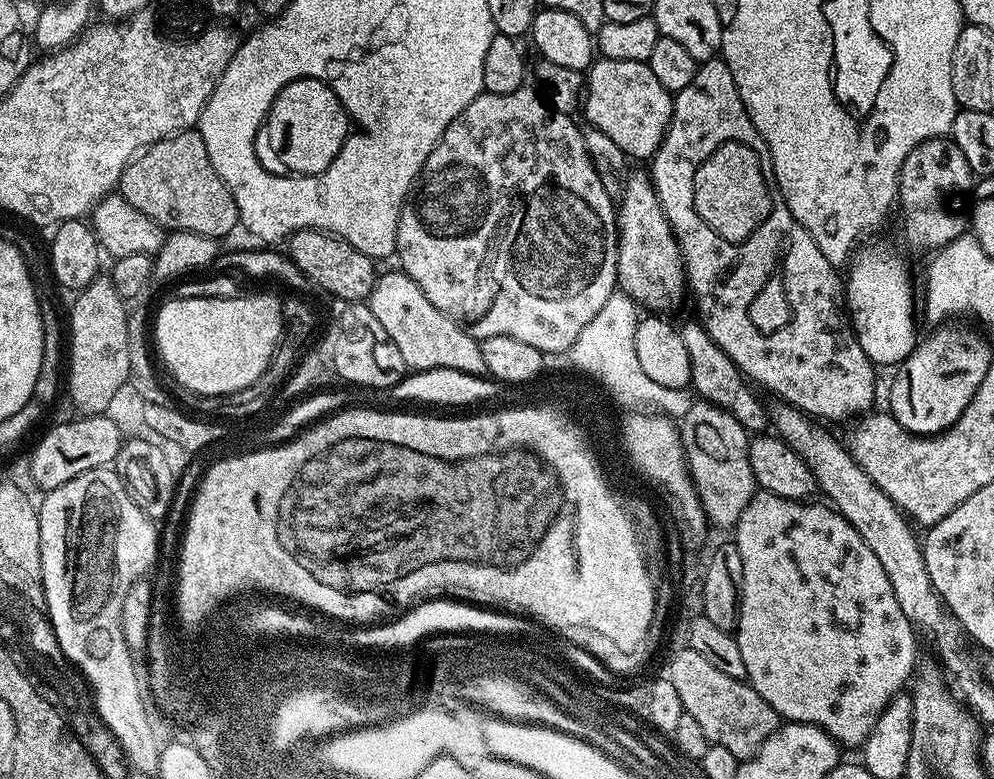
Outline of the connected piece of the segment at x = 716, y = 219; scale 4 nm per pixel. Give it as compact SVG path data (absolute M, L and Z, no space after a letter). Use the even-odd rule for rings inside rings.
M728 140L725 144L717 146L702 163L696 165L694 206L702 222L706 222L706 226L710 226L710 230L714 230L714 233L725 233L730 238L754 234L754 229L758 227L758 218L763 218L770 207L770 193L766 190L768 179L769 177L762 174L762 166L758 166L758 154L754 154L750 146L737 140Z

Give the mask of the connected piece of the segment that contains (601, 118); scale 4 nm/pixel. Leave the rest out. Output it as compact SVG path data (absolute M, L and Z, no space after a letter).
M600 58L595 61L587 69L586 72L586 92L588 88L588 97L584 100L584 112L588 115L588 120L593 129L601 131L602 134L606 134L607 138L610 138L622 150L628 158L634 158L642 160L650 158L655 155L658 148L661 147L663 135L669 125L669 121L672 116L672 103L674 101L673 93L668 92L662 86L662 82L658 82L658 78L654 78L654 70L650 70L650 66L646 62L626 62L625 60L609 60L607 58Z

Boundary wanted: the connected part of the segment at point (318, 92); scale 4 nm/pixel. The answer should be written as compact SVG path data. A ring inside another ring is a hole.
M297 77L287 81L282 91L276 93L271 110L256 136L256 157L266 169L273 169L274 154L278 152L279 162L287 171L297 175L316 175L329 168L330 162L340 153L341 146L347 140L350 129L350 117L342 107L337 95L328 84L318 79Z

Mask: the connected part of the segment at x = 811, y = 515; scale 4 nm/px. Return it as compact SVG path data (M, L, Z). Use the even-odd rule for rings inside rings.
M760 490L752 497L746 510L740 515L734 529L734 535L736 535L734 543L742 558L742 590L740 591L740 617L736 623L734 635L738 642L738 650L742 650L742 662L746 662L748 683L754 690L758 690L758 694L762 694L762 698L766 698L766 702L770 702L770 706L774 706L779 716L788 722L817 724L825 731L836 735L844 744L846 742L860 746L868 739L870 730L874 730L886 705L907 682L908 675L911 674L912 667L916 664L918 633L912 623L907 620L906 614L902 612L894 594L894 587L887 578L882 563L878 562L877 555L860 537L858 530L848 520L842 518L837 511L816 508L811 504L798 500L787 500L776 496L773 492Z

